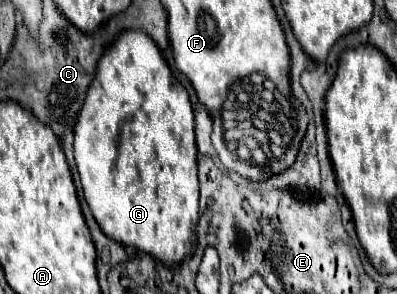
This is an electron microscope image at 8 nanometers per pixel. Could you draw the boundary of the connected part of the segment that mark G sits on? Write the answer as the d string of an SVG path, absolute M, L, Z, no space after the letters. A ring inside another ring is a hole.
M122 32L100 58L96 78L74 126L74 158L84 198L104 234L150 254L166 266L182 264L194 254L198 222L198 150L192 104L186 88L176 84L158 46L146 32Z

